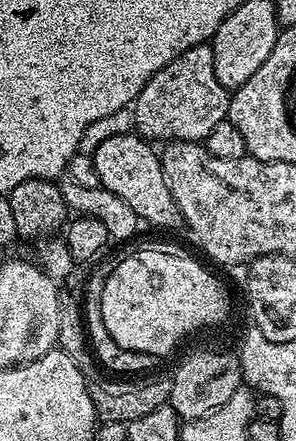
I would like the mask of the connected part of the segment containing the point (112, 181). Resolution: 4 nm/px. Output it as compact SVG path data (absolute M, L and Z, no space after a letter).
M134 132L112 136L93 150L90 159L101 182L99 185L105 191L122 198L130 206L131 212L138 214L141 223L164 230L185 227L181 210L174 202L174 196L167 189L165 178L162 176L159 153L149 141Z

